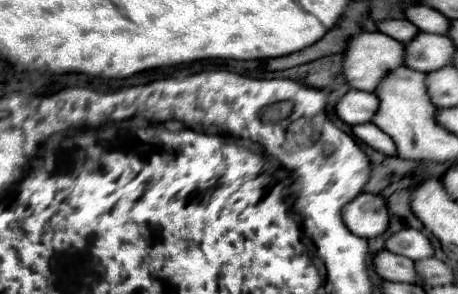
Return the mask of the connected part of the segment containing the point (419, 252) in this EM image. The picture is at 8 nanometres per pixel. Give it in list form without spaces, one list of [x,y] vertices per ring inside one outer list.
[[[402,229],[400,233],[394,233],[386,241],[386,249],[396,255],[406,255],[412,261],[420,261],[434,255],[434,247],[430,239],[418,229]]]

